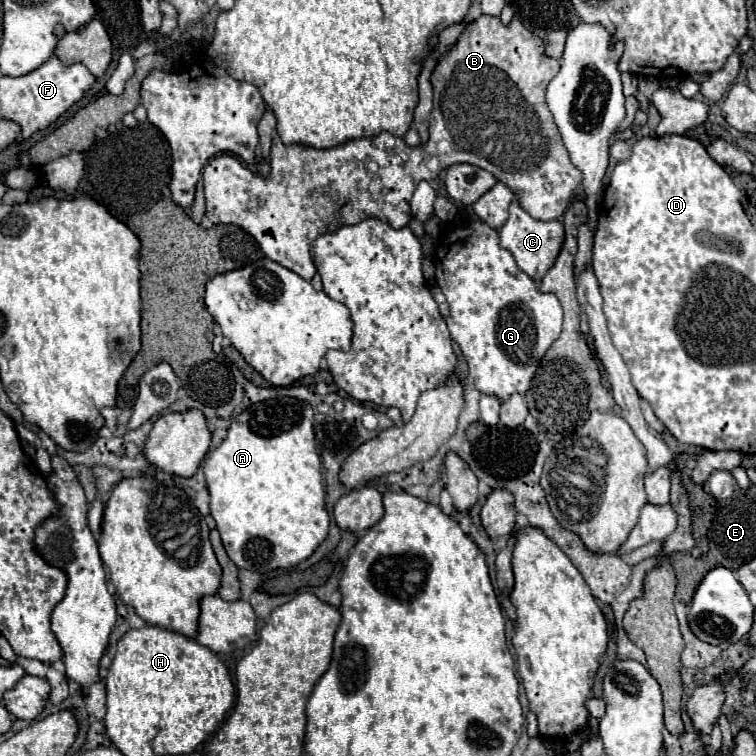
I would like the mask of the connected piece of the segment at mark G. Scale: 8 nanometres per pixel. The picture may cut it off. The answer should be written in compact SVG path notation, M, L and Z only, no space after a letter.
M481 221L449 231L443 239L443 247L447 249L437 249L435 277L449 303L451 313L447 317L447 327L451 339L461 347L473 385L481 393L495 395L499 401L507 401L513 393L523 395L531 387L541 357L561 335L561 303L553 293L541 293L535 287L533 279L517 267L513 255L499 245L499 233Z

